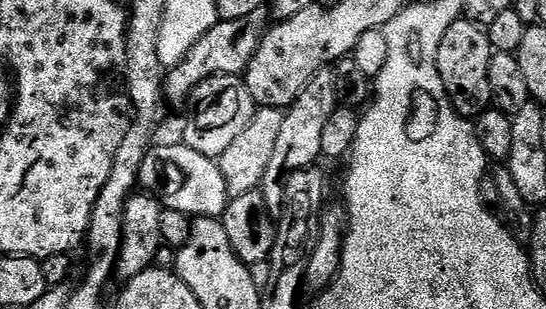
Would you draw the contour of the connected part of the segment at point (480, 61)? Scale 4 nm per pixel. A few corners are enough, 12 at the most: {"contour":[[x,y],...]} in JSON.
{"contour":[[465,17],[436,53],[455,113],[491,110],[489,30]]}

